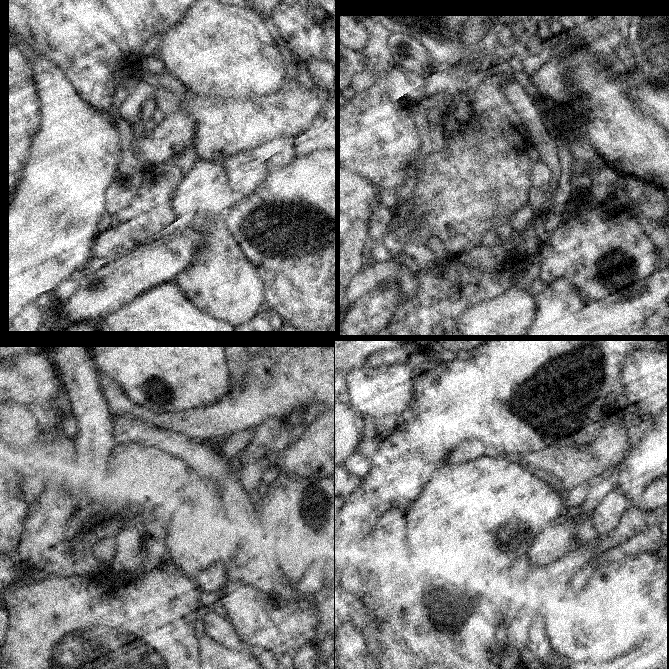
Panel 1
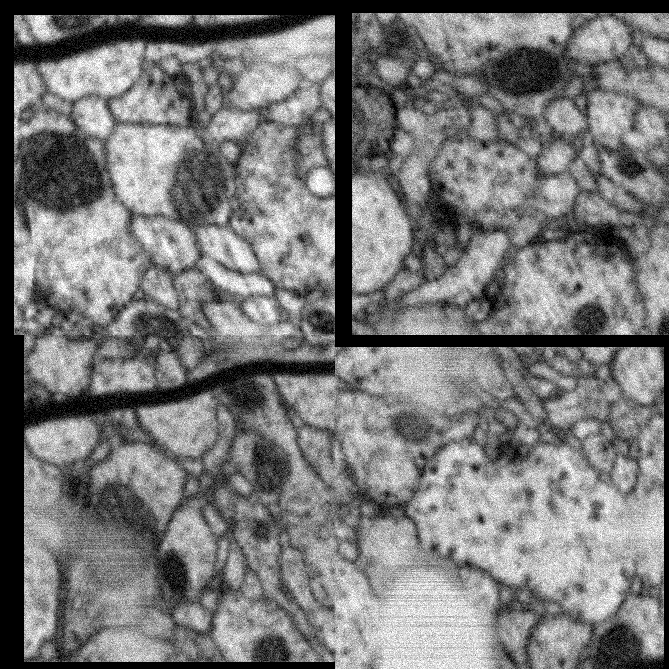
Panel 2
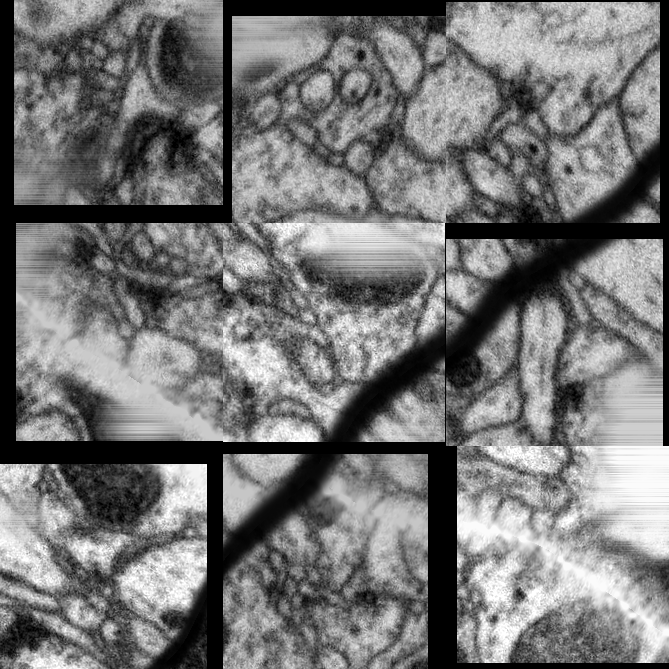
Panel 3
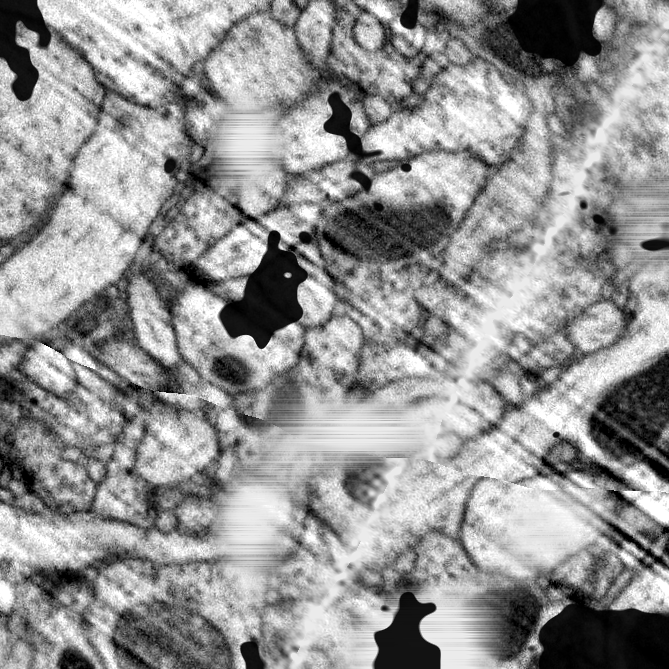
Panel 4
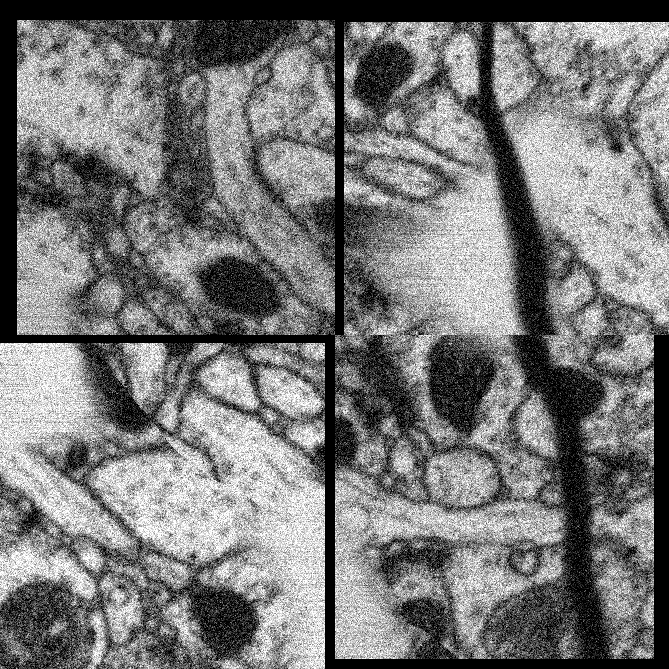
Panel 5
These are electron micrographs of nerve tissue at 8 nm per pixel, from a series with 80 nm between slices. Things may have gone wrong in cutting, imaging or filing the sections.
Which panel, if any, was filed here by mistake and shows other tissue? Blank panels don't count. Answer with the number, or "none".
2

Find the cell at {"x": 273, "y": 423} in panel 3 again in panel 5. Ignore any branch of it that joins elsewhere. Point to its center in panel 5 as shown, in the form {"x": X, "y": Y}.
{"x": 227, "y": 378}

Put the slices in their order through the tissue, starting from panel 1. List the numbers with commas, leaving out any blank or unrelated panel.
1, 3, 4, 5

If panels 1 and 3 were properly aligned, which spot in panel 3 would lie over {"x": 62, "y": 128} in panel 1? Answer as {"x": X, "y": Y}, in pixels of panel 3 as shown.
{"x": 611, "y": 165}

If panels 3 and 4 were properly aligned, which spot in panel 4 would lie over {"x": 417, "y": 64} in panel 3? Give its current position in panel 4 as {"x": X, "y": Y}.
{"x": 306, "y": 19}

